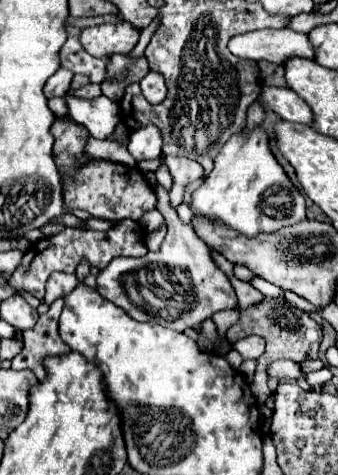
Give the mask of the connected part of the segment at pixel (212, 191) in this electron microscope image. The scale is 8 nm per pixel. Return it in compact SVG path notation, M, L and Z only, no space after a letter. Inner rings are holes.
M262 127L252 129L252 133L240 131L226 141L214 159L212 173L194 191L190 205L200 215L220 219L246 237L270 233L306 219L304 197L276 161L270 149L270 135Z

